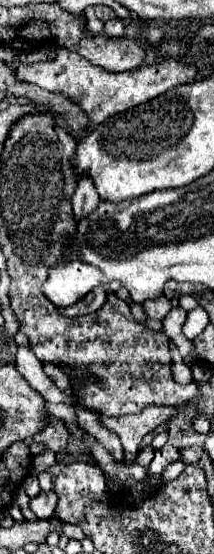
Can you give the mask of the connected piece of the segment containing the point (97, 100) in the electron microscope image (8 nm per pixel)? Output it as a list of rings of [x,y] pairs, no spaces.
[[[60,47],[56,61],[20,65],[16,69],[16,77],[18,77],[18,81],[34,83],[46,91],[66,93],[74,103],[82,105],[82,109],[88,113],[90,127],[96,127],[98,123],[102,123],[106,117],[112,117],[114,113],[122,113],[134,105],[140,105],[140,103],[146,103],[146,101],[158,97],[158,93],[164,93],[166,89],[194,81],[196,73],[194,73],[194,67],[182,65],[172,59],[160,59],[154,65],[142,65],[142,69],[132,69],[132,71],[122,71],[122,73],[106,73],[104,69],[90,65],[84,57],[78,57],[78,53]]]

